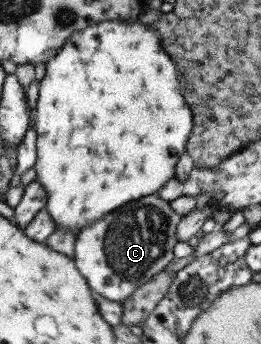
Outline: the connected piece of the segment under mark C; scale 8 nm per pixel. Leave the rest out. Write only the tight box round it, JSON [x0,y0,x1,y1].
[74,194,181,302]

